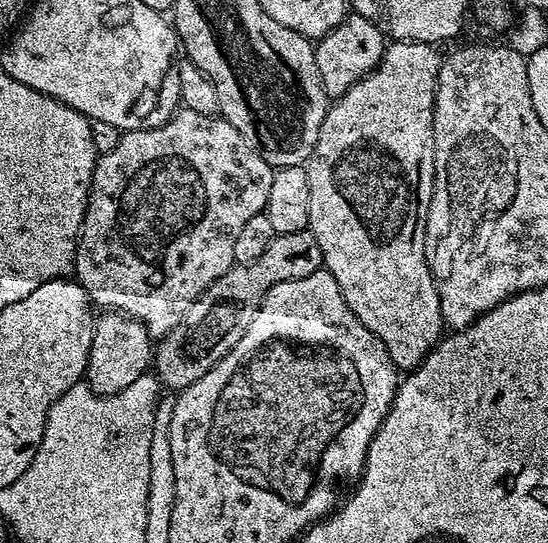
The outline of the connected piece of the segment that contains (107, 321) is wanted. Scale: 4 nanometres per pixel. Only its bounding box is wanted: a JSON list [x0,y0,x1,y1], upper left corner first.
[84,312,152,394]

